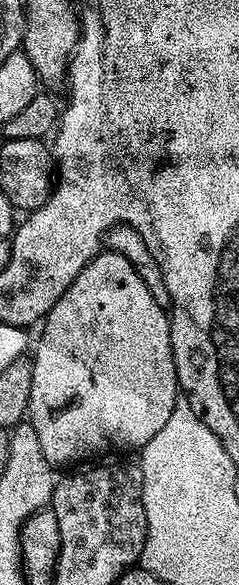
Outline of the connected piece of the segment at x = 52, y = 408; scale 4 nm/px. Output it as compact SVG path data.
M107 249L95 255L74 277L70 289L58 297L43 320L43 327L36 356L30 359L33 381L27 418L34 425L34 433L38 433L38 445L42 445L46 461L53 465L76 463L107 447L135 452L170 421L178 398L170 315L154 301L150 289L146 289L136 267L126 257Z

